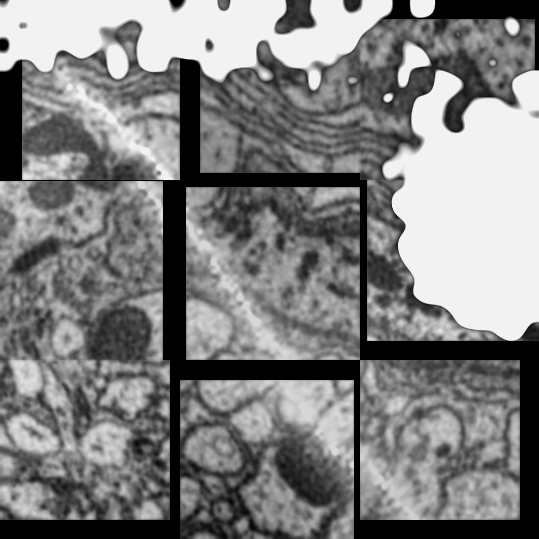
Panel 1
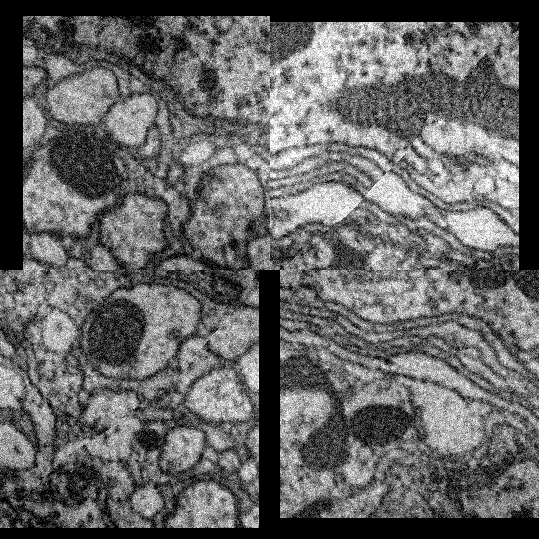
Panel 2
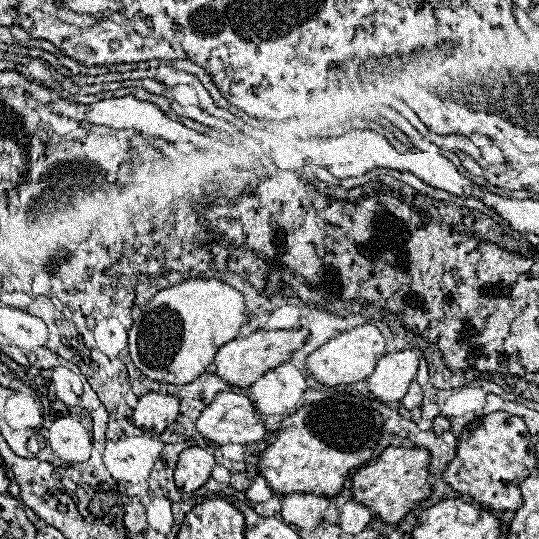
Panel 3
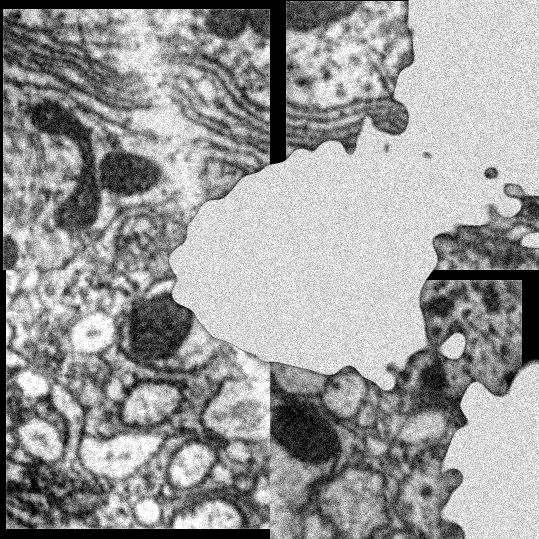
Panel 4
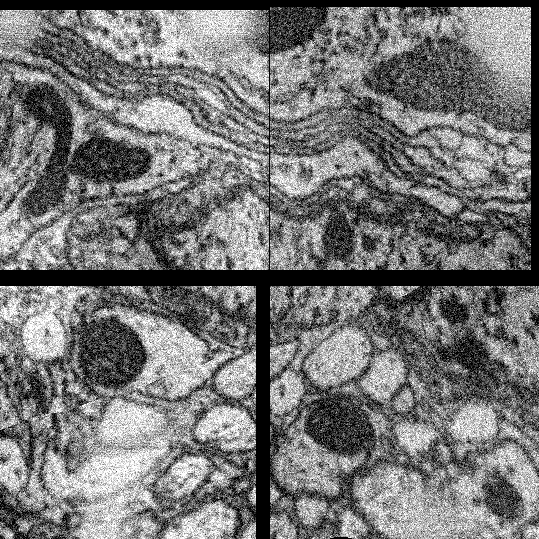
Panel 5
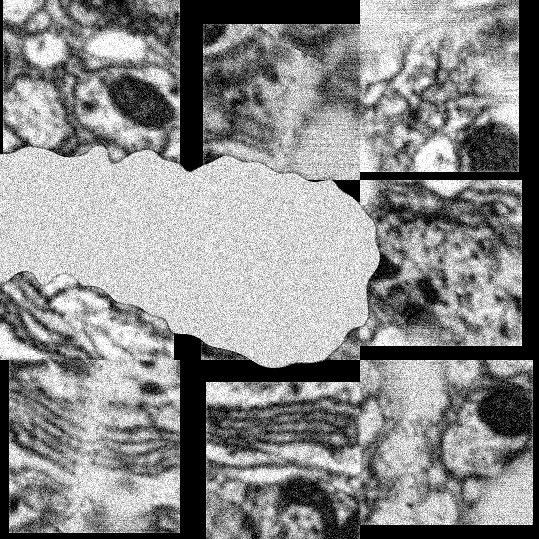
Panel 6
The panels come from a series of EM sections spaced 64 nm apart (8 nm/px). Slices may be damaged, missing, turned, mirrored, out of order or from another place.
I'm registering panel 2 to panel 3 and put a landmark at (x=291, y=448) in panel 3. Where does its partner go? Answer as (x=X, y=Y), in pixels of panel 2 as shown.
(x=43, y=183)

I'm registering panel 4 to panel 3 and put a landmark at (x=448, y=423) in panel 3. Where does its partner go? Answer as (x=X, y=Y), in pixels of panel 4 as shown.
(x=402, y=452)

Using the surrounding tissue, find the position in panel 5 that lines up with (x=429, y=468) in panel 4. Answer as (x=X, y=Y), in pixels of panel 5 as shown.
(x=478, y=475)

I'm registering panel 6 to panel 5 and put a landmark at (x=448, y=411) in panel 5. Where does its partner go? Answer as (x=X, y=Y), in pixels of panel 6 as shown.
(x=82, y=34)

